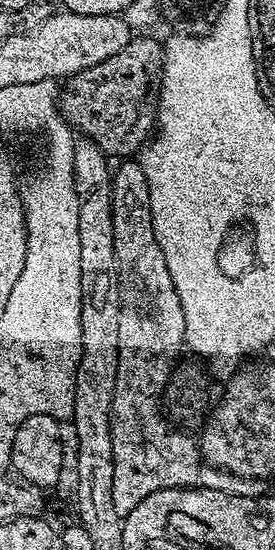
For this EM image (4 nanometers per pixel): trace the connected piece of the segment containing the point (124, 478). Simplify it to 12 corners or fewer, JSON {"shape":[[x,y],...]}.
{"shape":[[138,160],[111,178],[115,256],[143,289],[121,311],[113,507],[198,486],[199,442],[163,389],[185,311]]}

